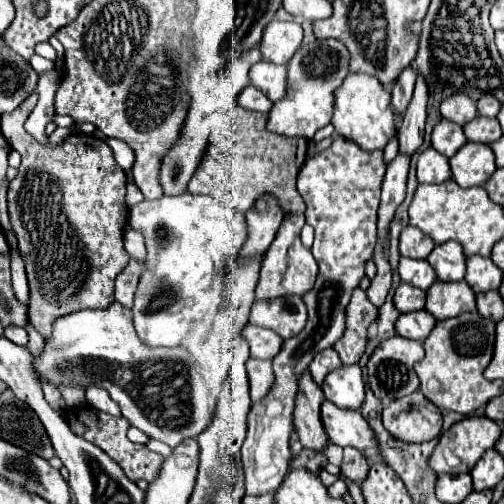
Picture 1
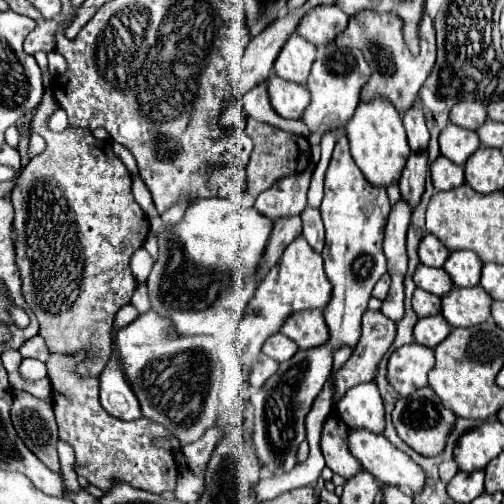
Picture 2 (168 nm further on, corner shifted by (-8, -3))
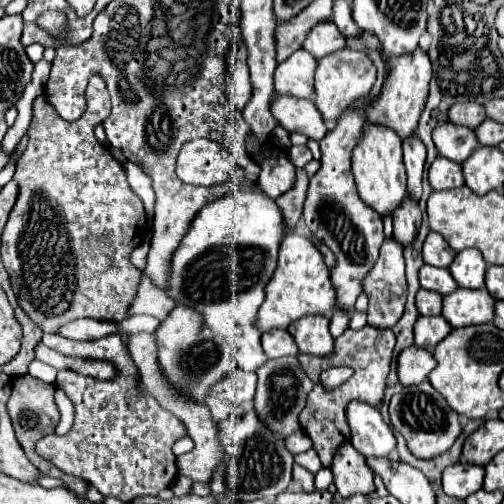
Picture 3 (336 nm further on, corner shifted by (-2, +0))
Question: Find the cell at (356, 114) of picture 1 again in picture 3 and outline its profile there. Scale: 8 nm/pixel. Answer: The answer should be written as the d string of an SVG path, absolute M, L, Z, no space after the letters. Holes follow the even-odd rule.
M366 123L352 151L352 173L356 177L360 197L380 215L392 213L406 193L406 169L402 163L402 141L390 127Z

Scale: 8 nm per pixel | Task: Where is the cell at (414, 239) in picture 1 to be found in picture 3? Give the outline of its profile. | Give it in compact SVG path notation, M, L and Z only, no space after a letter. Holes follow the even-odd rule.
M430 231L424 245L422 245L422 259L426 265L434 265L434 267L448 267L454 259L454 249L450 249L450 245L442 239L442 235Z

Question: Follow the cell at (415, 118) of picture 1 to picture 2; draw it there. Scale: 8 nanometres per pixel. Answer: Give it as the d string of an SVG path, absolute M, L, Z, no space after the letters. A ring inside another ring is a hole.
M410 154L406 168L402 172L402 178L398 182L402 200L408 202L408 206L414 210L420 204L420 198L424 194L424 184L426 184L426 174L428 174L428 158L426 154Z

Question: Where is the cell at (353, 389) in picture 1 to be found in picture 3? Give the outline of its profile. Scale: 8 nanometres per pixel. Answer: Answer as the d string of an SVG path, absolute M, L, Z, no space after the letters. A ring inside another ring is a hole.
M352 401L346 407L350 425L350 443L364 457L388 457L396 445L390 425L384 423L378 407L364 401Z

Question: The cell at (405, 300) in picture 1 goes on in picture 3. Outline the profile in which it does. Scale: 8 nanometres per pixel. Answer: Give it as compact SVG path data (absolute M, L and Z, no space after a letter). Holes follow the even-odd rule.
M420 289L416 293L416 307L420 315L440 315L442 311L442 295L428 291L428 289Z

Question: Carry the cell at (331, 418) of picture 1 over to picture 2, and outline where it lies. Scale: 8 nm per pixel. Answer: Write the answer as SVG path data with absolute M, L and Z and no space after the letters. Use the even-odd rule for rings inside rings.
M350 430L350 434L348 434L348 446L350 446L352 454L362 462L362 466L370 474L374 474L376 478L380 478L382 484L396 486L400 490L410 492L412 496L420 494L424 490L424 486L426 486L426 474L424 474L424 470L416 462L412 462L408 458L408 454L400 452L398 448L394 448L384 436L370 434L366 430Z

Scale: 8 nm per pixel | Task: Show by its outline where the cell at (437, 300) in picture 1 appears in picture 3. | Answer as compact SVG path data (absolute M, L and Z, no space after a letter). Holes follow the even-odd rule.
M458 287L454 293L442 299L442 317L456 329L466 325L482 325L492 321L494 317L494 299L492 295L480 289L462 289Z

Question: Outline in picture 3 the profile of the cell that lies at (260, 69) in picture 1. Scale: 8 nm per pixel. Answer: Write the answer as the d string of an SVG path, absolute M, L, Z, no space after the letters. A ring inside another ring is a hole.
M276 95L270 103L270 111L278 119L278 123L290 133L296 131L316 141L328 133L326 125L322 123L322 117L318 115L318 109L310 99Z

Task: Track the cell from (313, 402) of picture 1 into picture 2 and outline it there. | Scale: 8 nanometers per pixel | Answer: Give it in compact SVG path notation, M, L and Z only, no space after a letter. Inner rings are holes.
M332 414L324 422L320 446L326 458L326 466L334 474L340 474L348 480L362 470L360 462L356 462L356 458L352 458L352 452L348 450L348 426L344 426L338 416Z

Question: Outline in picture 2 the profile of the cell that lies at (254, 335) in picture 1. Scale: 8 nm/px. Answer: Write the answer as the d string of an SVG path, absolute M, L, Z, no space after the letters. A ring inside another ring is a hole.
M278 332L278 334L272 334L272 336L264 342L264 346L262 346L262 352L264 352L266 356L278 360L278 362L284 362L284 360L292 358L292 356L296 354L296 350L298 350L296 342L292 342L288 336L284 336L284 334L280 334L280 332Z

